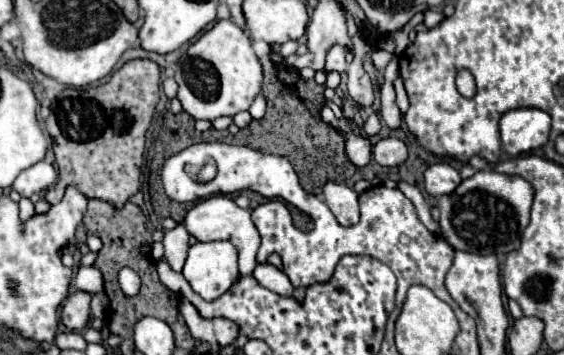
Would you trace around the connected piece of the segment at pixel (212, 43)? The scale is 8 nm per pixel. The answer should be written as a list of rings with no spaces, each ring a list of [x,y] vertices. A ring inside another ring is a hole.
[[[219,20],[211,30],[201,34],[177,62],[175,82],[179,84],[177,98],[189,116],[195,120],[215,120],[249,110],[261,92],[263,68],[245,32],[233,20]]]

